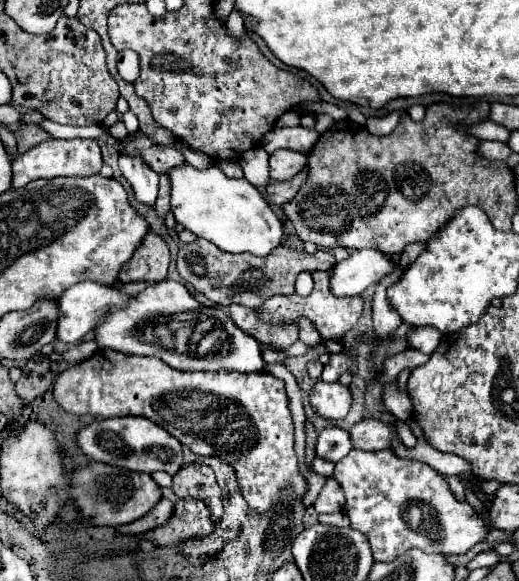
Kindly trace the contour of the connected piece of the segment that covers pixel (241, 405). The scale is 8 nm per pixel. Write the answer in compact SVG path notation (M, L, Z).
M98 350L94 356L70 366L56 378L54 398L66 412L76 416L90 414L98 418L148 418L164 428L170 436L174 436L182 446L188 446L194 454L222 458L234 468L240 494L256 514L266 514L286 492L292 492L296 498L304 498L308 492L308 482L300 472L298 456L294 450L294 424L284 382L268 372L180 372L158 358L128 356L116 350Z

